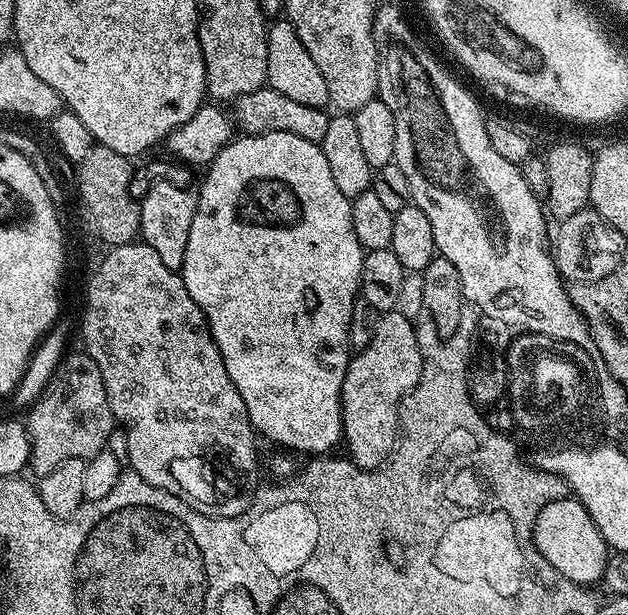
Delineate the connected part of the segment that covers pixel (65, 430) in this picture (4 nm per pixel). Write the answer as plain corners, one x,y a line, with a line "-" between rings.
79,354
79,356
67,355
52,374
50,381
43,390
41,396
29,409
30,417
25,417
26,433
30,436
30,462
29,471
35,472
35,477
41,478
60,462
68,462
68,458
80,458
91,460
96,454
100,454
107,447
110,435
116,432
116,421
112,410
108,406
108,394
104,390
104,378
96,366
96,362
90,356

